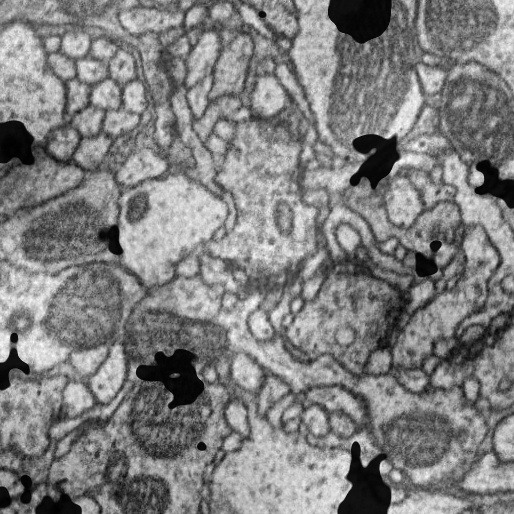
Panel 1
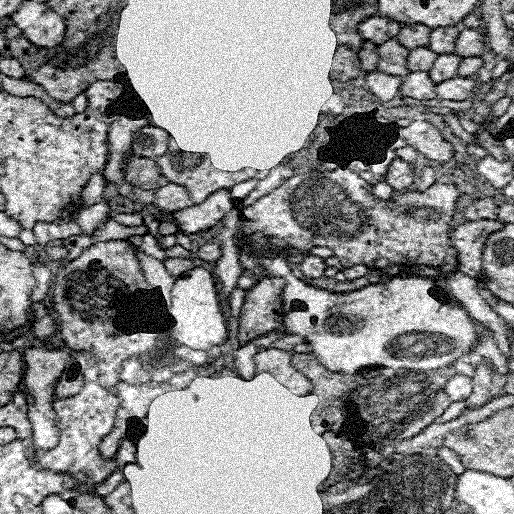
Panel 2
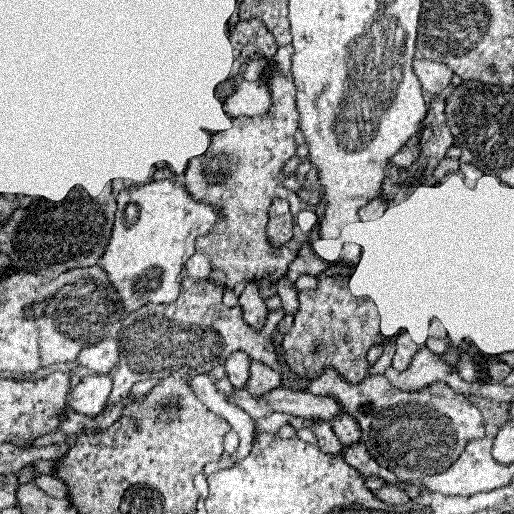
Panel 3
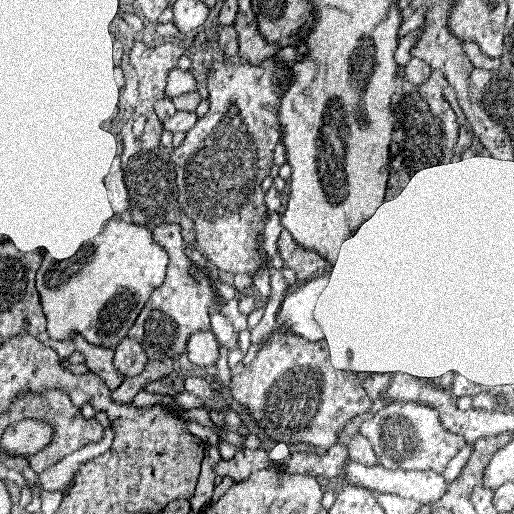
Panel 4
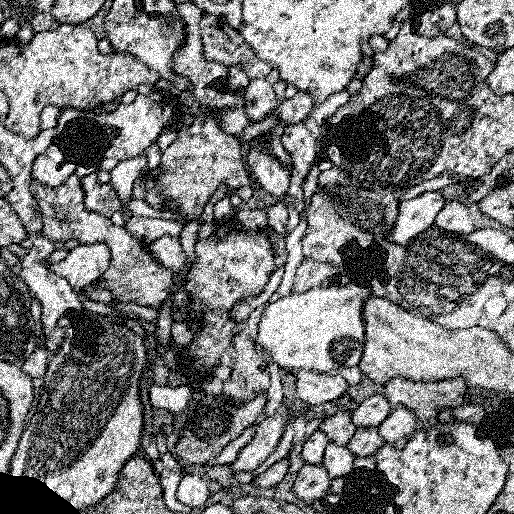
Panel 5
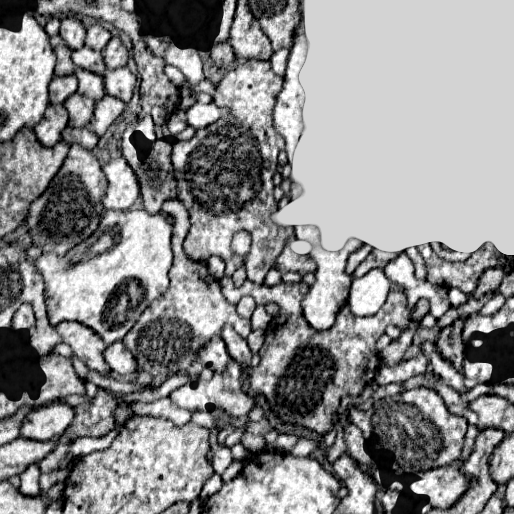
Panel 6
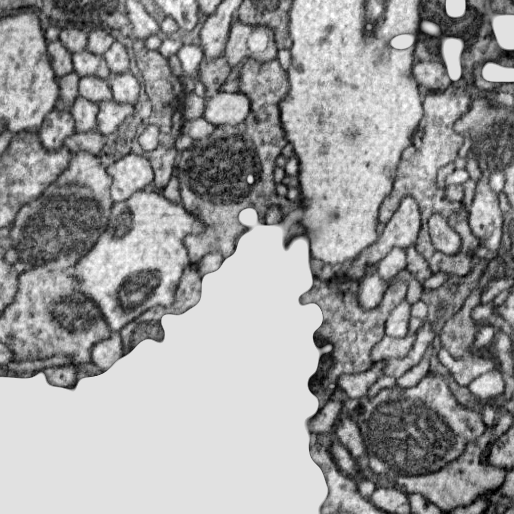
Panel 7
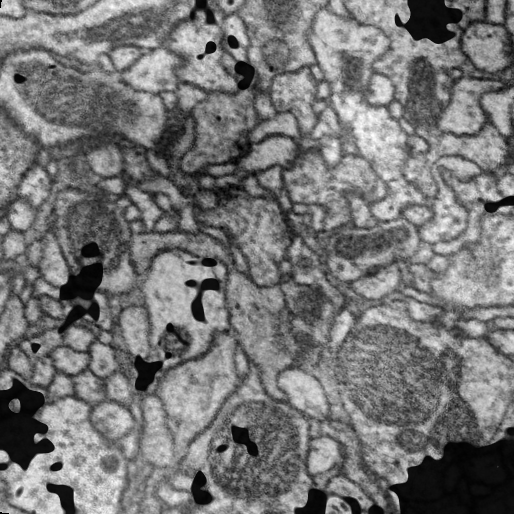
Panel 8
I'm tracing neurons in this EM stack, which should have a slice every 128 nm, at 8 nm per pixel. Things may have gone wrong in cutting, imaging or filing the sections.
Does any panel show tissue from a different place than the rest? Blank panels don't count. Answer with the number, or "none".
none

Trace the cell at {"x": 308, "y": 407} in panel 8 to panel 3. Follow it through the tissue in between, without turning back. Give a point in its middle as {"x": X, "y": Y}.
{"x": 89, "y": 397}

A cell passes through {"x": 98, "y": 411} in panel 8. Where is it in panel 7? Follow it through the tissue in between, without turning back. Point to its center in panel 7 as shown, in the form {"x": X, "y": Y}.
{"x": 59, "y": 126}

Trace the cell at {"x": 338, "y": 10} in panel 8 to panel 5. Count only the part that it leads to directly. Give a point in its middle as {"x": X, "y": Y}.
{"x": 48, "y": 115}

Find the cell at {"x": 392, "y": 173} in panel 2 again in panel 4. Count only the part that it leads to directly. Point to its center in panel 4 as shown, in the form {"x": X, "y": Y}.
{"x": 189, "y": 102}

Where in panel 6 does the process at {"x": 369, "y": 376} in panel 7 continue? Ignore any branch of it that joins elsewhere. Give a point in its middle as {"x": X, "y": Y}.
{"x": 254, "y": 441}

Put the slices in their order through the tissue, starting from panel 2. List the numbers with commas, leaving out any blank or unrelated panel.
2, 4, 6, 7, 3, 1, 5, 8

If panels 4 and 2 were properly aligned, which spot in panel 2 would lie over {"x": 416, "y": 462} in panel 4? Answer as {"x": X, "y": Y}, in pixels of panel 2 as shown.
{"x": 67, "y": 433}

